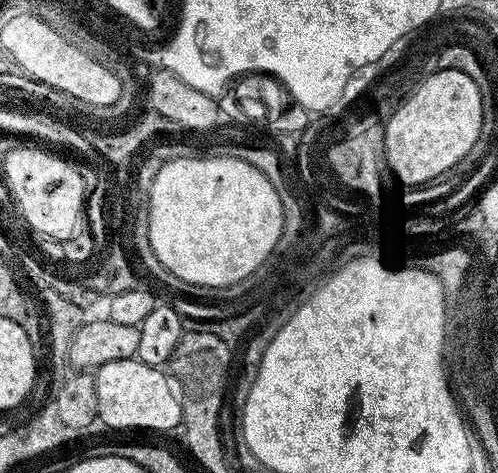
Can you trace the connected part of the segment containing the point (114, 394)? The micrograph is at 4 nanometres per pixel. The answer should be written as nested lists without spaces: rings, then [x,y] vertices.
[[[127,357],[95,370],[97,418],[112,429],[172,429],[180,425],[180,394],[163,368]]]

